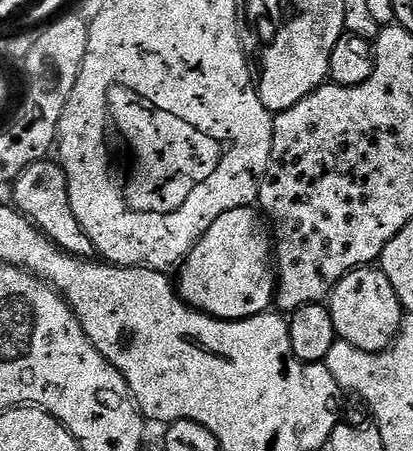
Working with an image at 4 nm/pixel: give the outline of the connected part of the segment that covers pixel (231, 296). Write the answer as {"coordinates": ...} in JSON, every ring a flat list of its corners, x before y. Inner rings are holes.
{"coordinates":[[254,206,221,213,188,253,177,274,179,298,214,319,248,319,270,312,277,299,277,267,273,262,273,235,264,216]]}

